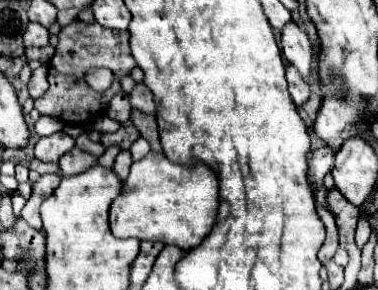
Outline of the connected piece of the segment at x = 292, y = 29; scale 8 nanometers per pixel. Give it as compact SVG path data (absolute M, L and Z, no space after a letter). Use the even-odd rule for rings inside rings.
M289 21L283 31L281 31L281 49L285 59L295 65L295 69L299 69L299 73L309 79L309 69L311 69L311 43L307 39L307 33L295 23Z

